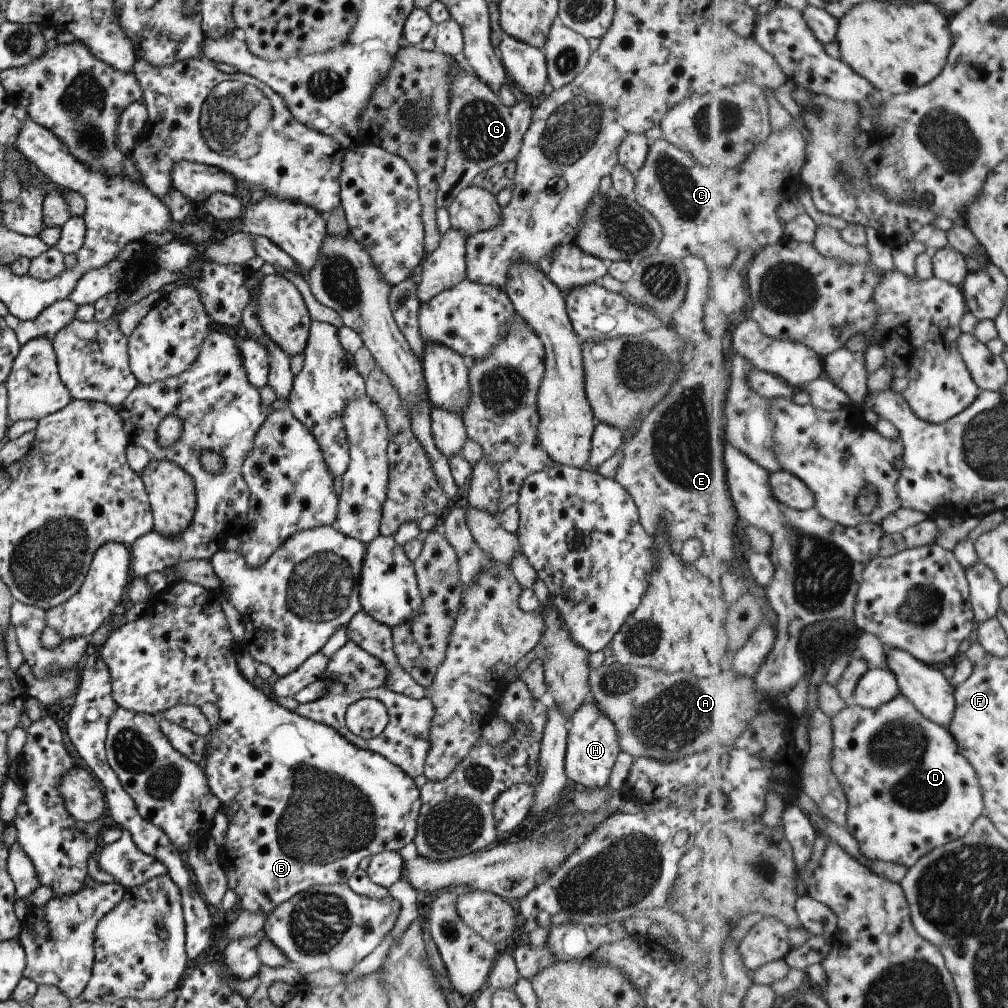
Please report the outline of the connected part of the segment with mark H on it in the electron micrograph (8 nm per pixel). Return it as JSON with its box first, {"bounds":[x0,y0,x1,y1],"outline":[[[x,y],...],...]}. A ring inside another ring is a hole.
{"bounds":[565,698,620,790],"outline":[[[592,698],[580,705],[568,724],[565,773],[574,780],[580,790],[603,789],[609,784],[609,776],[620,754],[619,736],[612,719],[604,714]]]}

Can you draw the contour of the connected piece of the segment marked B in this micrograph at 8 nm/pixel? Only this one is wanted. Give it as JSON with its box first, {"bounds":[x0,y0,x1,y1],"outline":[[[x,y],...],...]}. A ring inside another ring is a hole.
{"bounds":[98,582,421,913],"outline":[[[172,582],[160,594],[153,594],[150,597],[143,616],[124,624],[114,632],[112,631],[98,651],[108,665],[113,688],[112,696],[118,707],[158,717],[170,707],[181,704],[201,707],[203,704],[212,703],[218,706],[221,723],[217,731],[208,736],[207,752],[204,762],[201,764],[209,789],[221,802],[220,810],[228,819],[227,833],[224,844],[220,846],[218,861],[224,868],[229,888],[240,898],[242,910],[248,913],[271,913],[279,904],[286,902],[299,892],[310,889],[311,886],[347,883],[358,868],[360,860],[366,856],[374,856],[384,851],[399,852],[404,846],[408,846],[410,842],[413,842],[416,830],[418,830],[417,818],[419,817],[421,798],[415,779],[384,756],[358,748],[333,728],[322,723],[312,722],[294,711],[285,709],[278,705],[276,700],[273,700],[273,696],[269,698],[260,689],[252,686],[251,682],[242,676],[238,668],[237,654],[234,652],[236,645],[236,638],[232,634],[228,618],[221,607],[221,599],[218,600],[218,596],[214,596],[211,590],[198,583]]]}

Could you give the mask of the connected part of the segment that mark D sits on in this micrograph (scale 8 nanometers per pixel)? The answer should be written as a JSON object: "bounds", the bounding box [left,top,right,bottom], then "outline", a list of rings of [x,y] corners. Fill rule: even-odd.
{"bounds":[833,692,987,868],"outline":[[[903,692],[899,697],[891,700],[879,709],[867,709],[865,706],[851,703],[837,717],[833,718],[836,733],[836,748],[834,751],[834,766],[844,788],[849,796],[850,810],[847,827],[858,839],[861,852],[870,861],[886,861],[912,868],[923,856],[946,846],[948,843],[964,838],[971,832],[976,821],[987,812],[987,801],[984,789],[976,767],[968,760],[967,755],[960,750],[956,735],[947,726],[930,720]]]}

